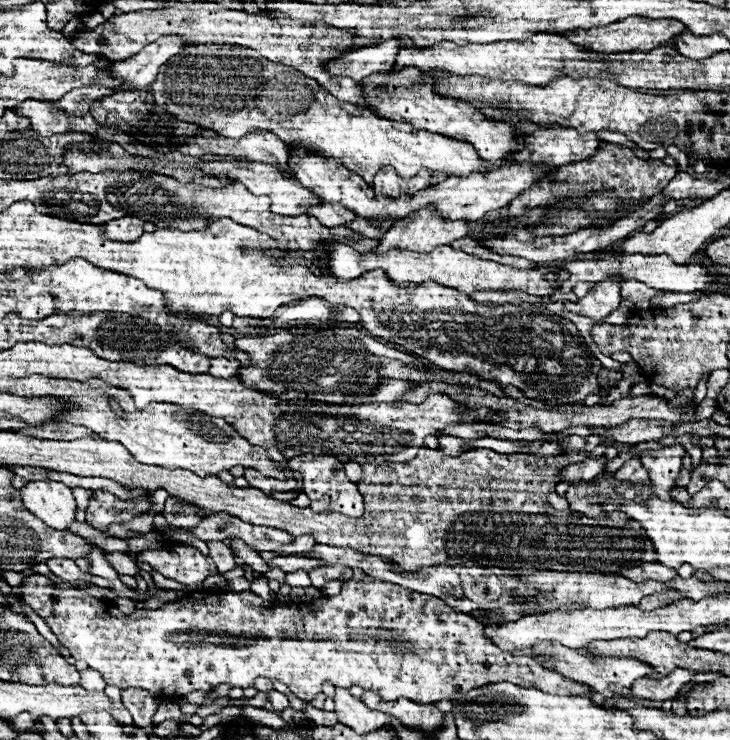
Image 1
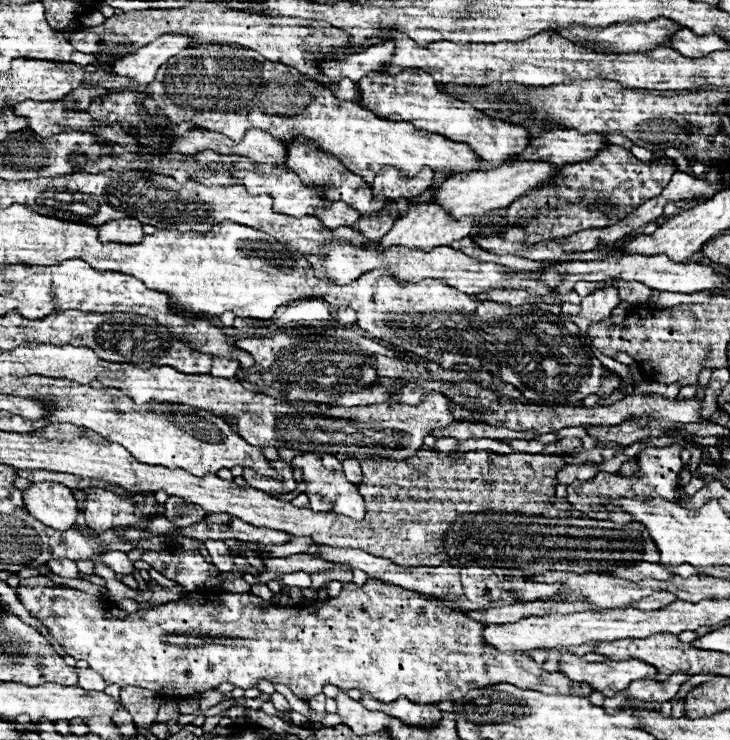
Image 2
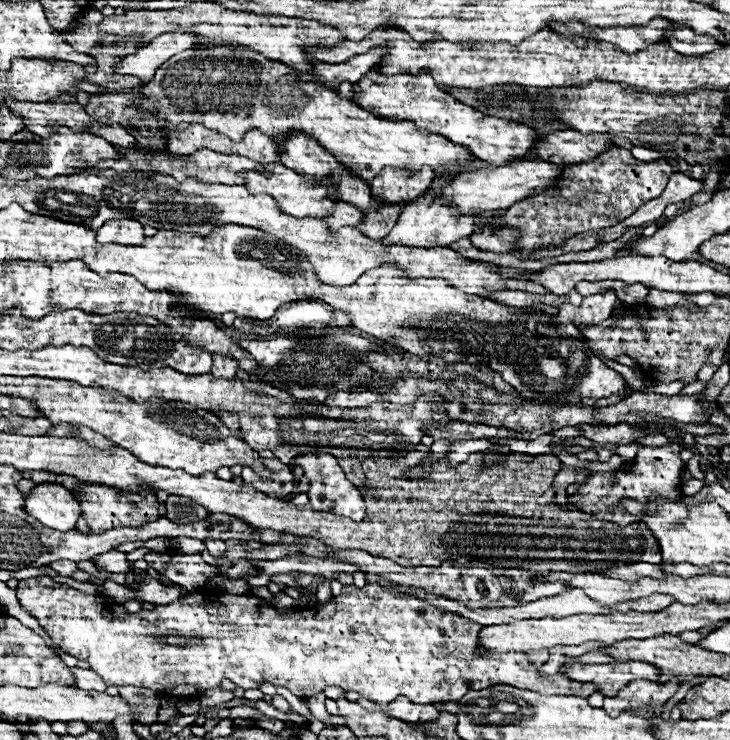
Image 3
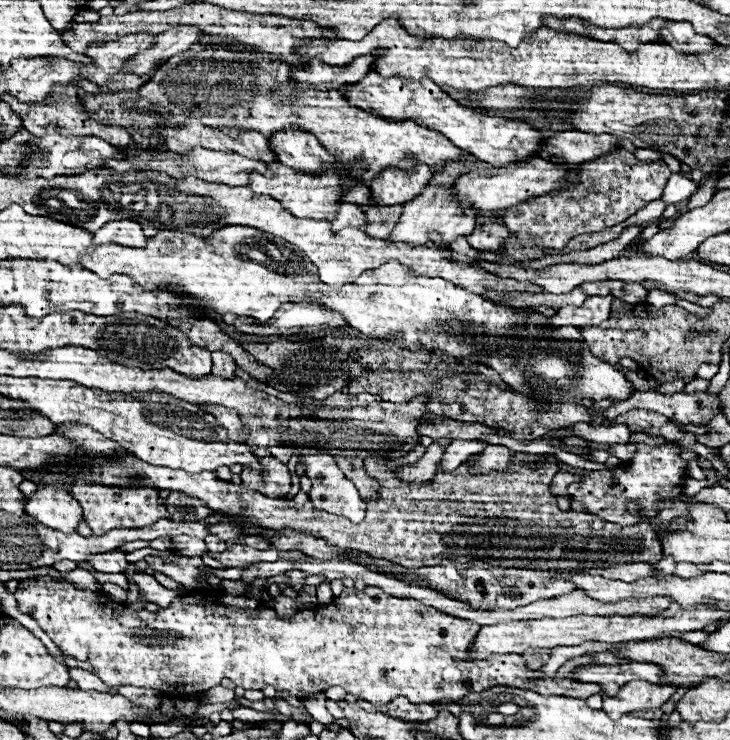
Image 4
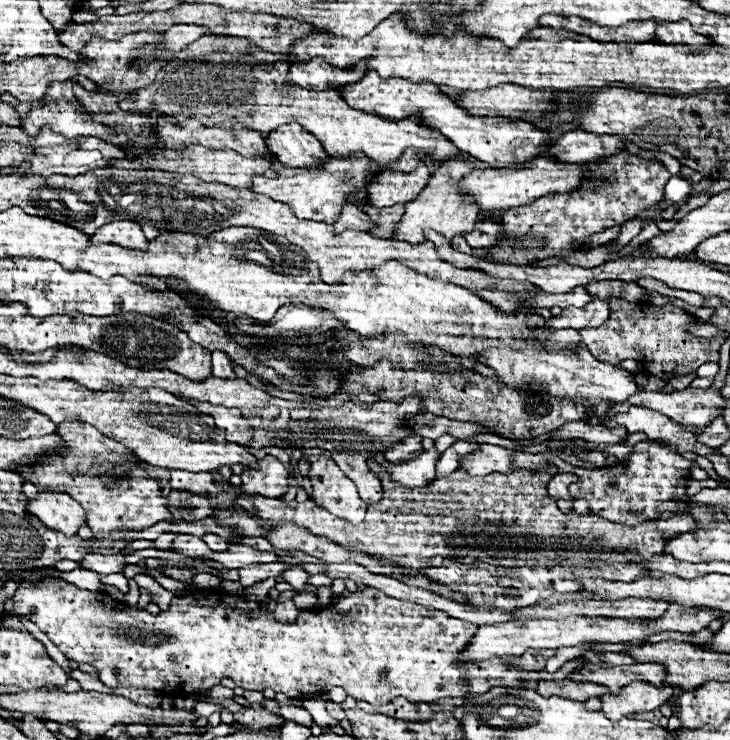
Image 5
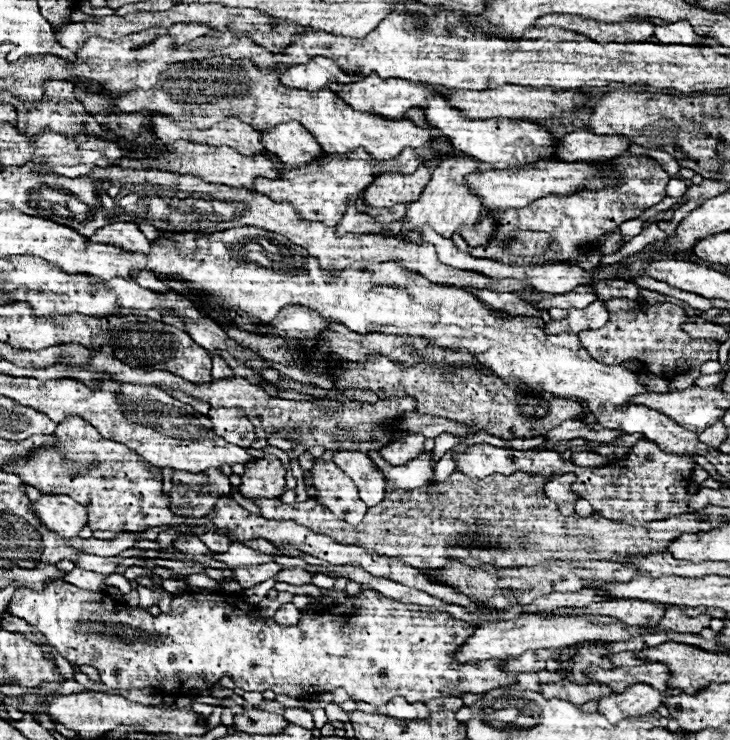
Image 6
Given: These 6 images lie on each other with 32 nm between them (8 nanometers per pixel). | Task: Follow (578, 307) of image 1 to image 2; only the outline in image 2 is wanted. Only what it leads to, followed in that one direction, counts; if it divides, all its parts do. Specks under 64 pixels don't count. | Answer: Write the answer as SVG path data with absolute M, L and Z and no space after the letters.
M608 286L608 288L602 288L598 292L592 292L588 296L584 296L578 306L570 304L570 302L564 302L560 318L570 320L570 316L580 316L580 318L586 318L590 322L602 322L602 320L610 318L612 310L618 304L620 304L620 298L616 296L616 288Z

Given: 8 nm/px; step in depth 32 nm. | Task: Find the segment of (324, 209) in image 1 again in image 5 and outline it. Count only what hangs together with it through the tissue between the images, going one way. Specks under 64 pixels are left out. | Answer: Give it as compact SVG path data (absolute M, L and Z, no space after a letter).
M348 204L344 206L342 214L340 214L340 220L334 224L334 230L336 234L344 232L344 230L358 230L358 232L368 232L374 228L374 222L370 220L368 214L360 212L356 208L356 204Z

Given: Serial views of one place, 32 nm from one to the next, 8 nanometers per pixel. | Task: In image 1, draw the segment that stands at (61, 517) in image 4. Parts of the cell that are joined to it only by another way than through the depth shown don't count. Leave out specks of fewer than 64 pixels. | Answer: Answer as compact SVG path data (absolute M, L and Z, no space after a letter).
M38 480L28 482L22 490L24 506L54 530L66 530L74 522L76 500L72 490L62 482Z

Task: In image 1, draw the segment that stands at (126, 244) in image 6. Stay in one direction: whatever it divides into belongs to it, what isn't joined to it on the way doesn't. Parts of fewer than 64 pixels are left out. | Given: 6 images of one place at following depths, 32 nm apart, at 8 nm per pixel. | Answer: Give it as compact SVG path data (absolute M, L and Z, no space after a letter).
M124 216L118 220L110 220L106 222L102 228L102 236L106 240L120 240L120 242L130 242L130 240L138 240L142 236L142 220L132 218L132 216Z

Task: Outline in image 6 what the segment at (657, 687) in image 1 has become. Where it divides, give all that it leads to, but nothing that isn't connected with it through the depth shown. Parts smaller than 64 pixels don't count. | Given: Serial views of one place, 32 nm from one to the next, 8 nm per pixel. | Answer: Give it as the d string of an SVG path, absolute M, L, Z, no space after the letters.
M632 684L632 688L628 688L622 694L612 694L608 698L602 698L598 702L598 714L602 714L610 724L618 724L620 720L626 718L646 716L656 712L656 708L662 704L662 700L668 694L672 694L672 690L656 692L646 684Z

